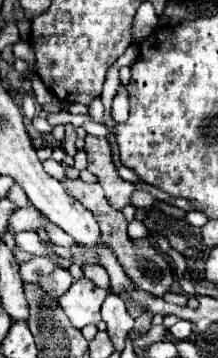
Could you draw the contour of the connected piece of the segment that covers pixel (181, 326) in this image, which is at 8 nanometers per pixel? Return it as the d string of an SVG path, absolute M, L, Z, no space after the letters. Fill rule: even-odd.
M178 320L168 332L172 334L174 340L188 340L190 334L192 334L192 326L190 326L190 322L186 322L186 320Z

